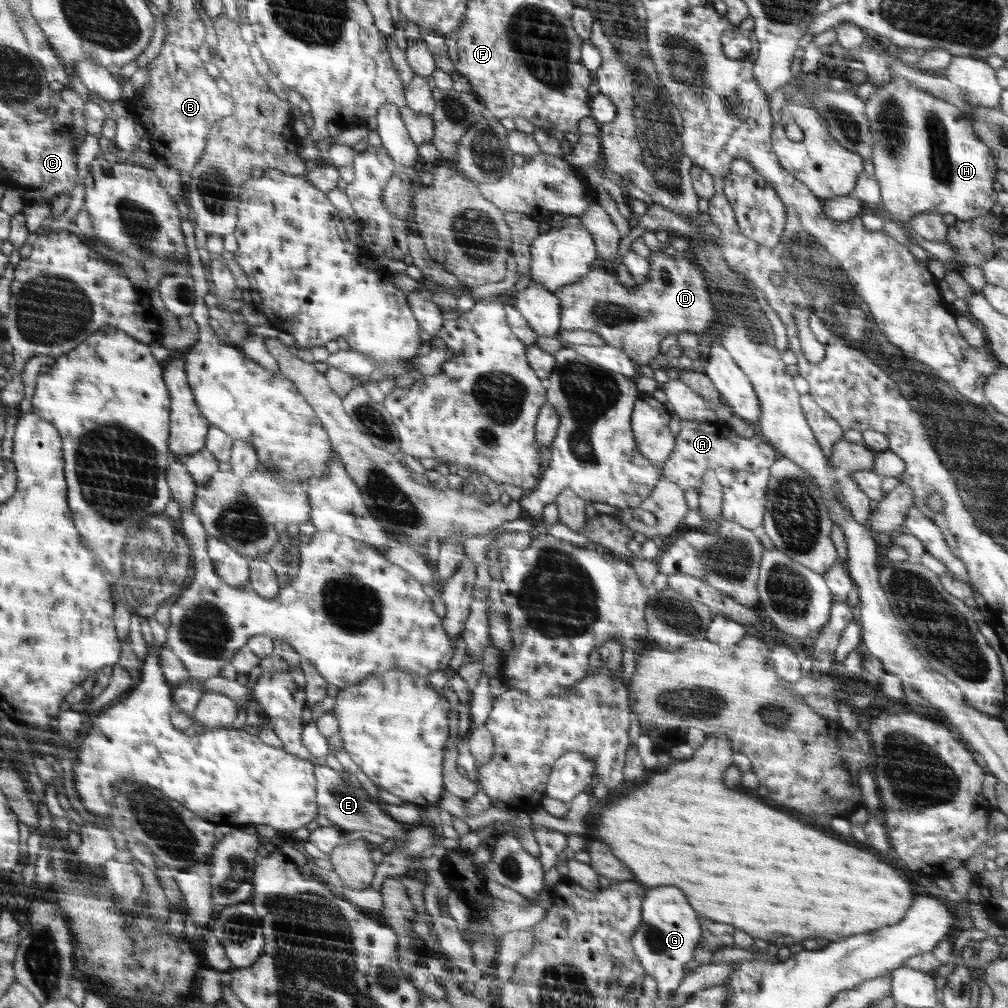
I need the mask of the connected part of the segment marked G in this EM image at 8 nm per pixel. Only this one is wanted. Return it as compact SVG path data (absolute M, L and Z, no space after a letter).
M658 886L646 892L641 905L642 925L632 935L632 950L644 971L657 982L658 1005L668 1002L680 982L693 966L693 956L701 937L701 926L696 912L690 908L686 896L676 886Z

